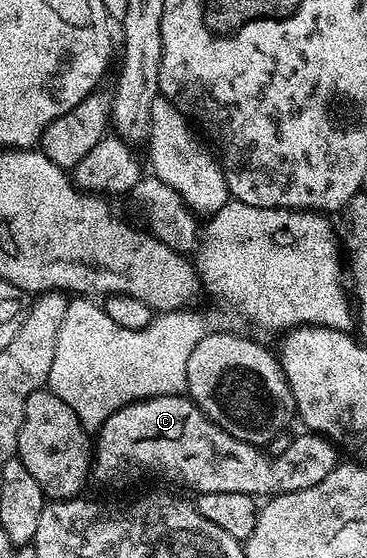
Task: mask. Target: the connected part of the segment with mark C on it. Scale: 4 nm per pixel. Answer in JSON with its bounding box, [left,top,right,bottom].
[92,394,340,498]

